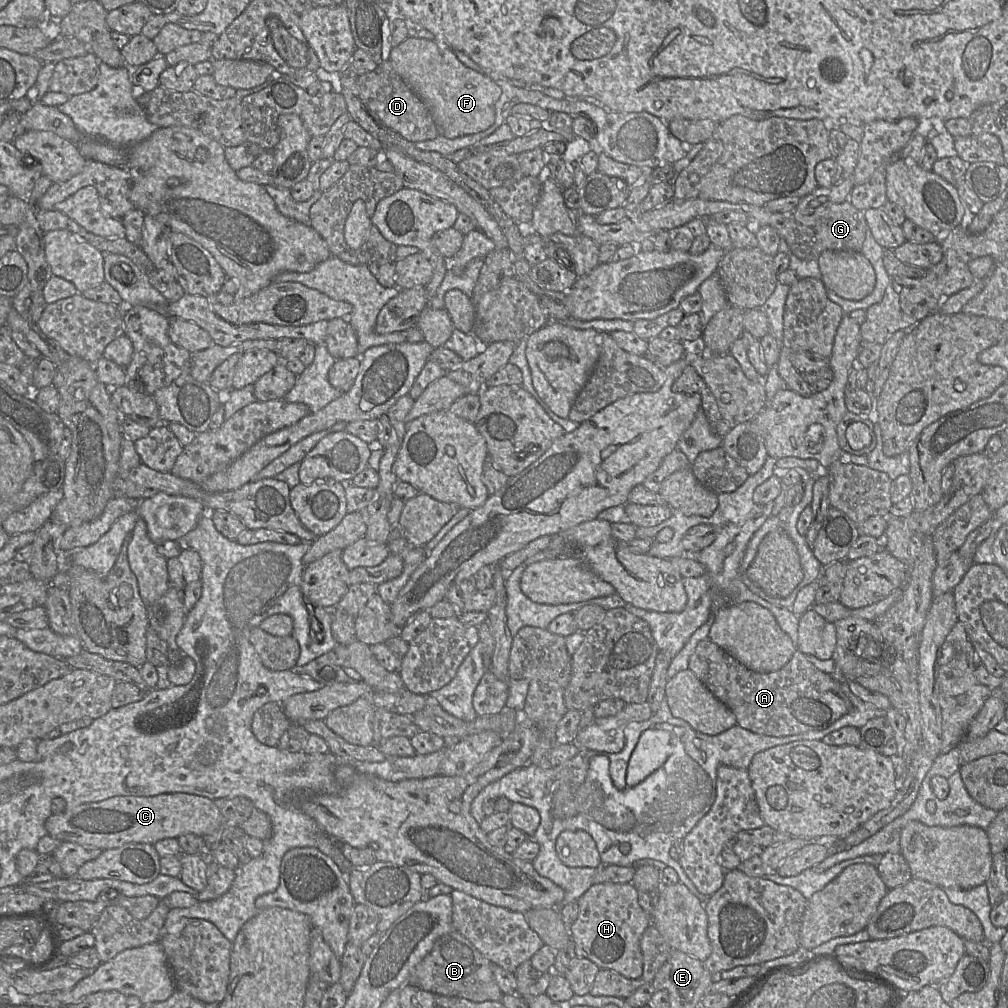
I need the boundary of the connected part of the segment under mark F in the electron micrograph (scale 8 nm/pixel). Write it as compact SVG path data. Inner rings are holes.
M408 36L404 41L392 47L389 61L394 71L404 83L423 101L428 108L439 135L453 139L475 134L488 129L496 119L495 105L501 96L500 86L489 76L465 66L452 49L442 47L434 40Z

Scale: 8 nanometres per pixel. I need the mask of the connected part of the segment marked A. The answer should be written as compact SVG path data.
M706 638L690 656L688 669L734 713L739 726L757 734L780 737L821 730L851 708L841 689L843 680L819 670L798 649L781 669L759 673L746 668Z

